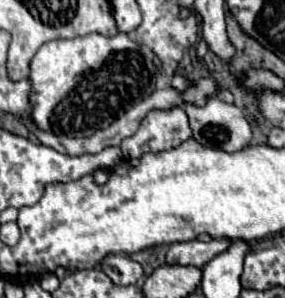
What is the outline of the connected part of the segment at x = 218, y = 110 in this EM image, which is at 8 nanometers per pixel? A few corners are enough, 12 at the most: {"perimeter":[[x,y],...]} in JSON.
{"perimeter":[[212,95],[182,103],[194,139],[240,151],[252,139],[244,111]]}

